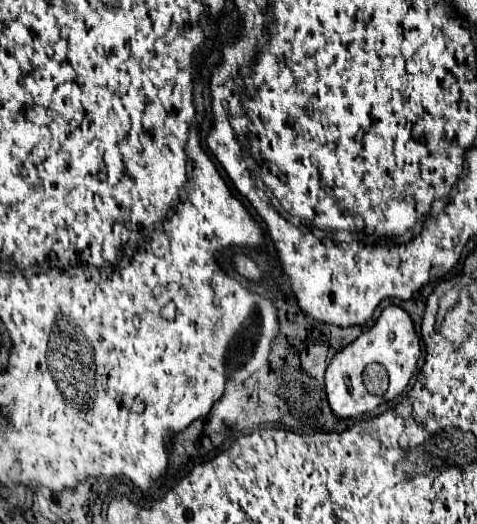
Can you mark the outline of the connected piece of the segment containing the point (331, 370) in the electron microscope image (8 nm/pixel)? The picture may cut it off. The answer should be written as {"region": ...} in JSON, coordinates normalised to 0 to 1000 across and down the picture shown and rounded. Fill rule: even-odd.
{"region":[[[811,582],[790,605],[786,620],[774,624],[736,658],[702,674],[694,693],[681,704],[681,754],[686,754],[698,792],[702,796],[757,796],[757,792],[786,784],[799,769],[832,758],[849,742],[866,712],[874,708],[874,689],[883,677],[878,658],[883,658],[883,647],[866,624],[862,605],[841,586]],[[782,689],[807,697],[807,704],[816,708],[816,742],[807,746],[803,758],[790,758],[765,746],[765,735],[757,723],[761,704]]]}

